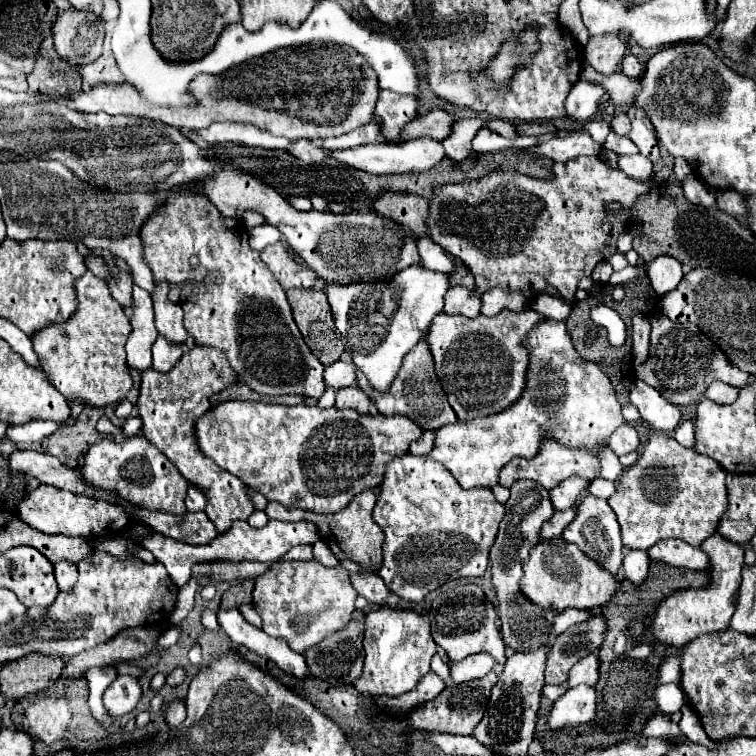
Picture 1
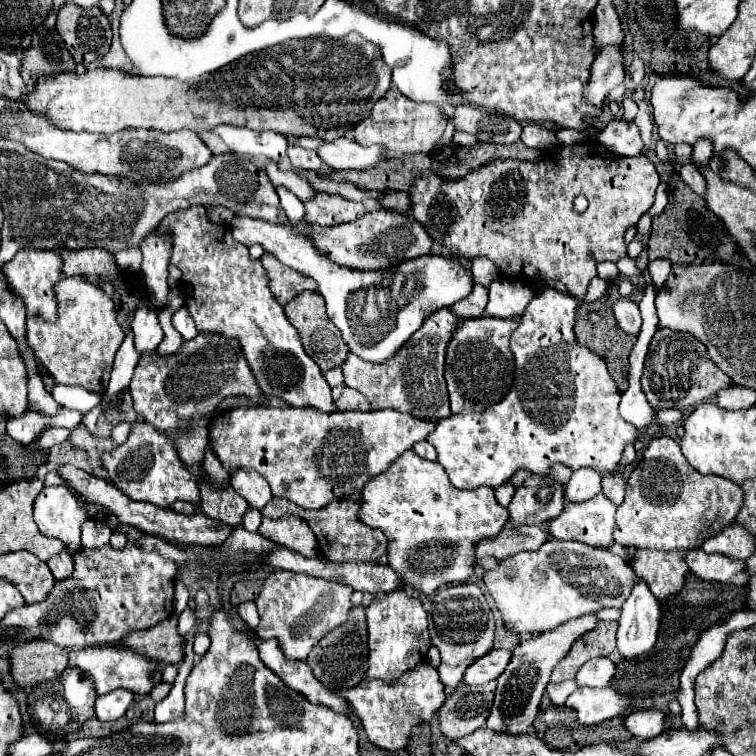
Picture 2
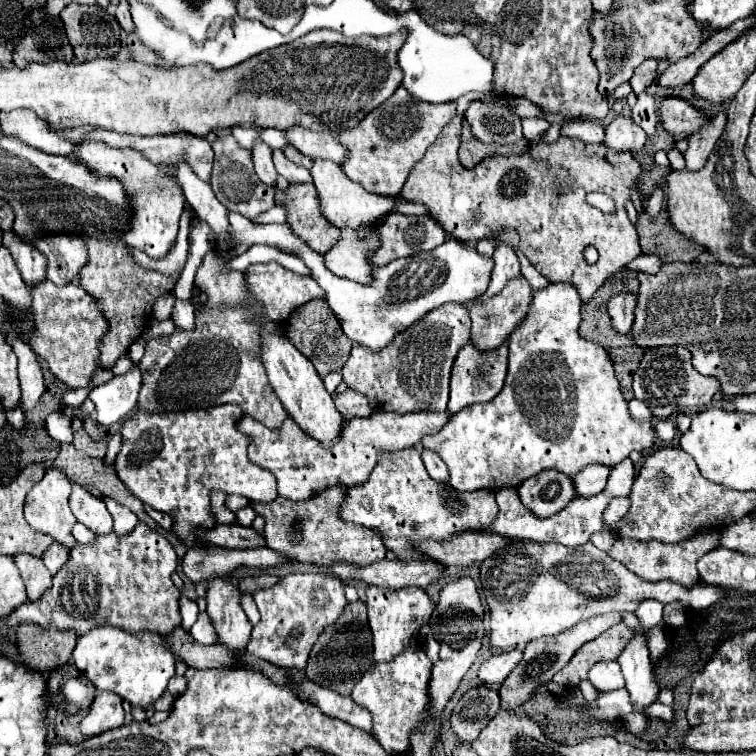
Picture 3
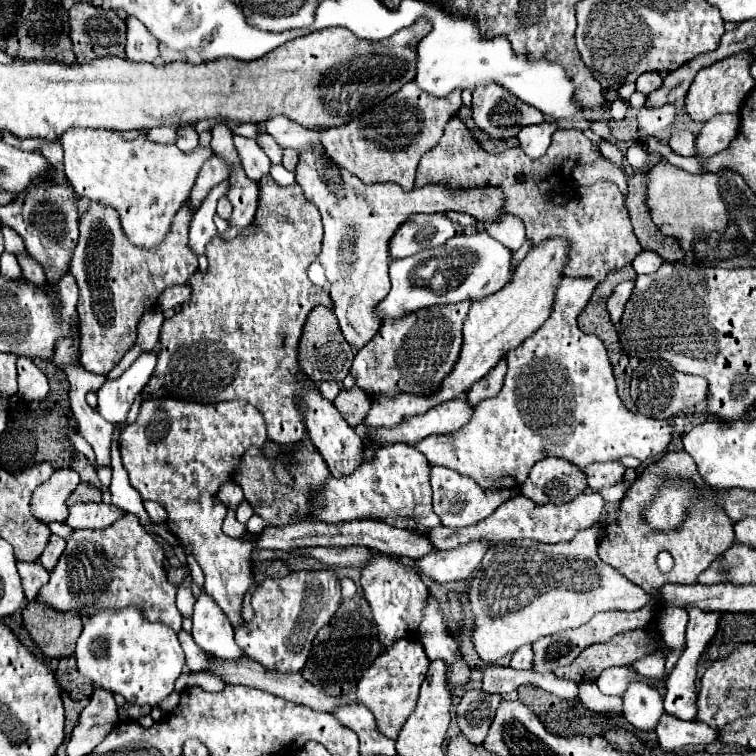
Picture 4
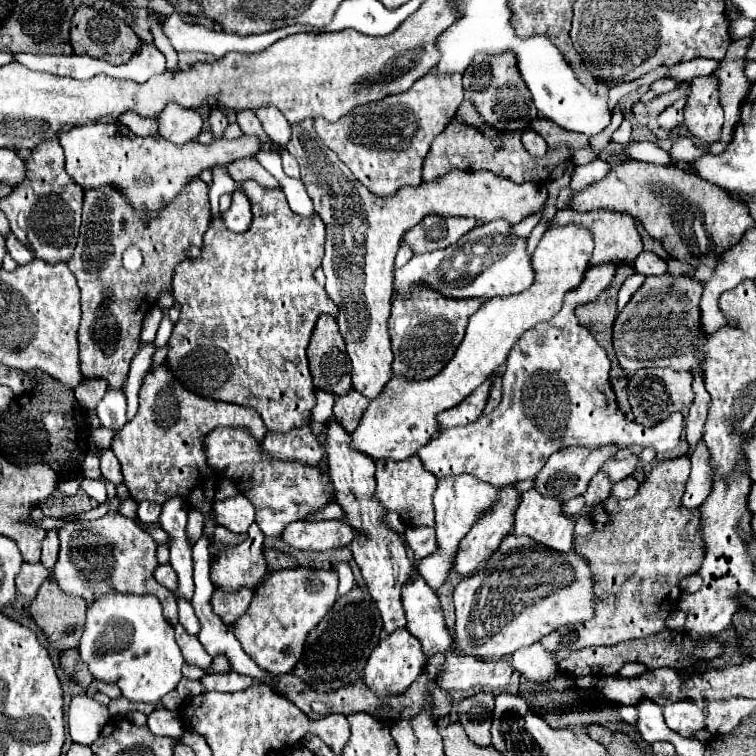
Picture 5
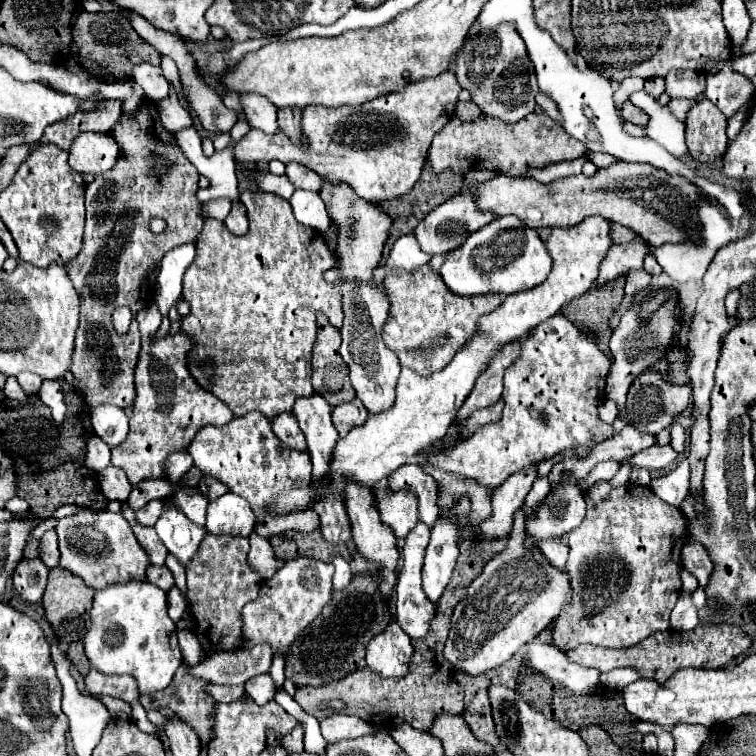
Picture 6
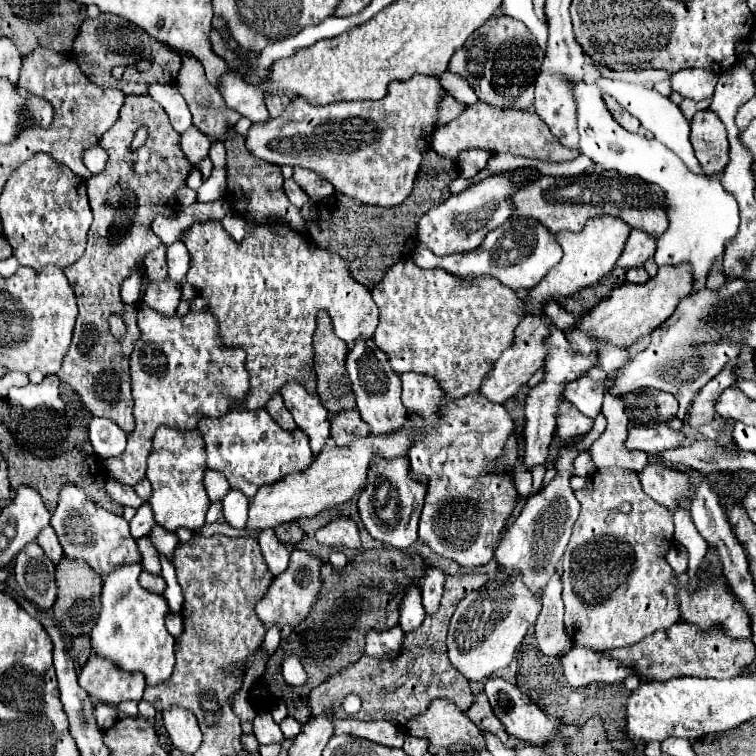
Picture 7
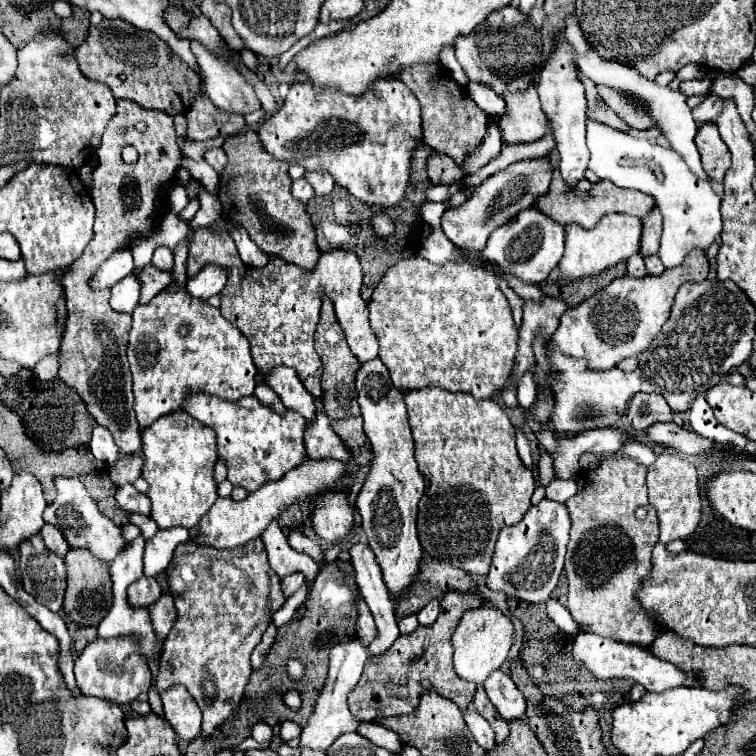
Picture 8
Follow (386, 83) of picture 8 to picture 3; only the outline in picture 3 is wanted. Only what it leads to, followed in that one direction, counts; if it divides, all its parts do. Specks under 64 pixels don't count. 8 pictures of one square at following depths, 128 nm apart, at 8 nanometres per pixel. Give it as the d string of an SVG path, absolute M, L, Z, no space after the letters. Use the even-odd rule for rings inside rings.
M400 86L358 126L336 134L336 140L348 150L348 156L342 162L344 174L364 184L366 190L376 190L378 194L400 194L412 166L422 160L424 152L436 142L438 134L448 124L448 120L452 120L454 114L456 102L420 102L404 86ZM88 140L72 152L74 162L86 166L92 174L102 178L116 178L122 182L130 206L130 228L124 232L124 242L146 252L152 258L164 258L178 234L178 218L186 206L182 184L174 178L170 166L152 164L148 158L130 148L110 148L104 142Z

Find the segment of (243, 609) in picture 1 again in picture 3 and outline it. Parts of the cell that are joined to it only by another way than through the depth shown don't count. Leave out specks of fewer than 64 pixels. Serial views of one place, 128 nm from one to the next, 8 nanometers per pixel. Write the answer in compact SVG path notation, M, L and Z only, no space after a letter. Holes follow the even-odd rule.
M244 594L244 596L242 596L242 608L244 608L248 620L250 620L252 624L258 624L260 614L258 614L258 608L256 608L256 604L254 604L254 600L252 600L250 594Z

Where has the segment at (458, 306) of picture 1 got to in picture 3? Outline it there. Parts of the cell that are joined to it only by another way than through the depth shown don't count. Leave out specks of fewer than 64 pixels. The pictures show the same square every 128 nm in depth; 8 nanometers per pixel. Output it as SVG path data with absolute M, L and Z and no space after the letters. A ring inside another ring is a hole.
M498 246L493 252L493 258L495 262L494 274L492 274L492 282L486 290L484 296L476 298L478 302L484 302L488 300L490 296L494 296L496 292L500 292L500 288L504 288L504 284L514 278L516 274L520 274L520 262L516 258L516 254L508 248L508 246Z

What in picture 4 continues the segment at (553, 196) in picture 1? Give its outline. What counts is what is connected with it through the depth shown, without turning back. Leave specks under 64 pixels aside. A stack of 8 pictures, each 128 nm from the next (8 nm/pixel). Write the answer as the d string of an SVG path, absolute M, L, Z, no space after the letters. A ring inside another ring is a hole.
M450 118L444 136L438 144L422 156L416 188L426 186L428 182L444 182L452 186L452 190L472 188L472 186L496 186L508 194L508 214L518 216L526 224L526 236L536 246L540 240L562 236L570 242L570 262L566 266L566 276L570 278L596 278L602 282L608 272L620 270L642 252L628 218L628 210L624 206L624 196L612 182L598 182L594 186L581 186L572 176L576 166L592 164L600 154L592 148L592 142L576 128L558 128L552 134L552 144L546 156L532 160L520 148L510 148L502 154L488 154L474 140L470 130L460 118ZM566 156L566 159L564 159ZM576 156L576 158L568 158ZM556 172L562 172L566 181L574 183L574 196L568 204L556 206L546 198L554 188L562 188ZM578 190L578 192L576 192Z

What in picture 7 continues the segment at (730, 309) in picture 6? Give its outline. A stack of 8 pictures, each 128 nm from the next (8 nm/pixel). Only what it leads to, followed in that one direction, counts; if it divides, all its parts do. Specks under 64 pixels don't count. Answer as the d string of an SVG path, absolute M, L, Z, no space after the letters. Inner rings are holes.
M713 264L710 268L710 272L707 277L707 283L706 287L711 290L718 290L720 286L723 286L725 284L725 277L724 274L722 274L716 264Z

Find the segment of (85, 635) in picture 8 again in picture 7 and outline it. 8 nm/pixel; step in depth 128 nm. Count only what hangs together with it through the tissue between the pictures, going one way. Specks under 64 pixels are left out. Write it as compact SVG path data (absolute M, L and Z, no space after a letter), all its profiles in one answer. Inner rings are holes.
M80 636L80 638L74 638L72 642L72 658L82 666L84 660L88 660L88 654L90 654L92 646L90 646L90 636Z

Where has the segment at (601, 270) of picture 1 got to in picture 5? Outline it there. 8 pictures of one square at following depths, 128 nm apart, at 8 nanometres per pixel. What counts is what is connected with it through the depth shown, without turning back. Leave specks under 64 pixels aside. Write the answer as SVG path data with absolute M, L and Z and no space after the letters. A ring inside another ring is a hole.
M640 252L638 258L634 260L634 270L644 274L644 276L660 276L666 272L666 260L656 256L654 252Z

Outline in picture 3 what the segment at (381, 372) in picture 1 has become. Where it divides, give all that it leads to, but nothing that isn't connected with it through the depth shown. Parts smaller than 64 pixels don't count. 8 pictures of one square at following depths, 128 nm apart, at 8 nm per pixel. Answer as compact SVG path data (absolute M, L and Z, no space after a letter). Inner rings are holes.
M228 212L228 220L236 232L236 242L268 244L302 258L312 270L312 278L324 288L326 302L342 324L344 334L360 346L370 346L370 350L382 350L388 342L392 342L396 334L400 334L400 330L412 326L424 314L442 304L466 304L476 300L488 290L494 270L494 258L482 256L474 246L466 246L456 238L448 238L448 242L440 244L428 254L412 254L408 258L398 258L382 268L376 268L376 286L360 286L358 282L346 282L346 278L336 278L324 266L324 256L304 246L304 242L300 242L300 238L296 238L296 234L292 234L286 224L258 226L236 212Z

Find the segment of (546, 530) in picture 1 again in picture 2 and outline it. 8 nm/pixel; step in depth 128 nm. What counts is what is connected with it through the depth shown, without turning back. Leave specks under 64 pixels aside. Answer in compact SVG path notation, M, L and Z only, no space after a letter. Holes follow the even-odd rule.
M506 524L496 538L480 540L474 548L474 556L476 560L482 560L484 556L494 556L502 560L522 550L536 550L548 538L550 536L546 532L546 524L518 528L510 528L510 524Z

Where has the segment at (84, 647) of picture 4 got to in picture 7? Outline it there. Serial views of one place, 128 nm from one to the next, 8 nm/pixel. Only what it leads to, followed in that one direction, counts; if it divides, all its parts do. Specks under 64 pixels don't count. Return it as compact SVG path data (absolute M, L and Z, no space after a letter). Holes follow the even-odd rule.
M124 564L104 578L102 612L96 626L90 632L92 650L110 658L122 670L142 672L150 686L170 678L174 670L174 638L164 626L168 604L160 594L148 594L138 584L142 564Z

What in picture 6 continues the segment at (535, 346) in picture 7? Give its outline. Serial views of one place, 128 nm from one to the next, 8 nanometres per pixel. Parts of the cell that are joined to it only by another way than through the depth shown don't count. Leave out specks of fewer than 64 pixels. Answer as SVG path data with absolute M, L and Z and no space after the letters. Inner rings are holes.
M520 338L516 342L510 342L508 346L504 346L504 350L500 350L500 354L494 354L490 358L486 370L476 380L476 386L472 388L472 394L466 398L464 406L460 408L458 420L464 420L472 412L488 408L488 406L492 406L500 400L504 372L506 372L506 368L510 368L520 358L520 342L522 340L524 338Z

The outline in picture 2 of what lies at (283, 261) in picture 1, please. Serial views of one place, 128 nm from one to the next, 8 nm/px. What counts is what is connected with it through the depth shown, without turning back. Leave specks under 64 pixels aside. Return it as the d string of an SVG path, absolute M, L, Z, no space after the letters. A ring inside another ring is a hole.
M262 256L262 266L266 270L266 278L268 278L272 294L282 306L286 306L300 292L318 288L316 282L312 282L312 278L284 266L282 262L278 262L272 256Z

